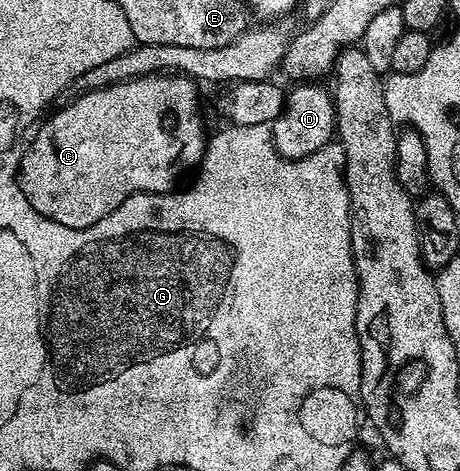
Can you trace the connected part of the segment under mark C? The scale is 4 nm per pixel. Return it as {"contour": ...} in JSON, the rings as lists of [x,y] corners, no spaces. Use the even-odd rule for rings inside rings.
{"contour":[[[143,75],[118,85],[85,91],[63,104],[59,108],[61,111],[53,110],[35,128],[32,144],[23,148],[20,157],[18,178],[26,201],[30,201],[42,217],[50,217],[58,221],[58,225],[86,229],[114,213],[114,209],[132,195],[162,195],[173,190],[179,184],[176,182],[180,174],[191,167],[193,170],[204,157],[206,134],[196,87],[197,84],[187,75]]]}

